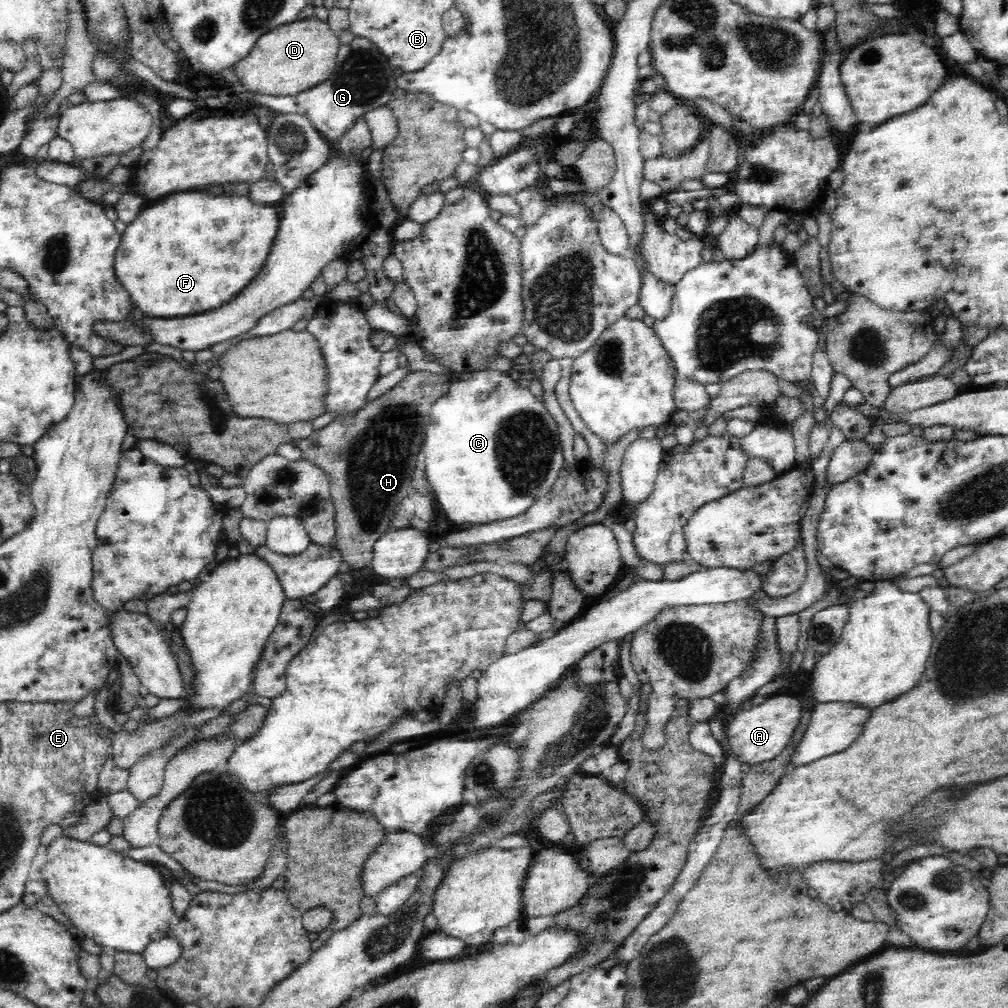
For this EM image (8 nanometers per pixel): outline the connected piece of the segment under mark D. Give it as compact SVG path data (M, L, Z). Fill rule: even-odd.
M311 16L282 24L260 36L248 56L233 64L232 70L241 84L252 92L268 92L268 96L292 96L304 92L304 88L314 88L320 84L320 80L326 80L334 72L341 45L339 36L328 23Z

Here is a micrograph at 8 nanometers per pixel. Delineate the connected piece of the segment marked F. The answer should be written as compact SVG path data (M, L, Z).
M190 190L190 192L176 192L166 195L166 198L160 198L158 202L154 202L152 206L145 206L138 216L128 224L121 236L119 247L116 249L116 277L123 282L124 289L132 294L132 302L138 310L139 316L159 317L166 319L174 319L191 315L198 315L212 308L220 308L226 302L230 302L232 298L240 295L252 280L256 279L256 275L260 274L268 256L270 249L275 242L276 233L279 231L280 212L276 206L264 204L248 198L247 191L238 190L238 194L234 196L214 196L202 190Z

